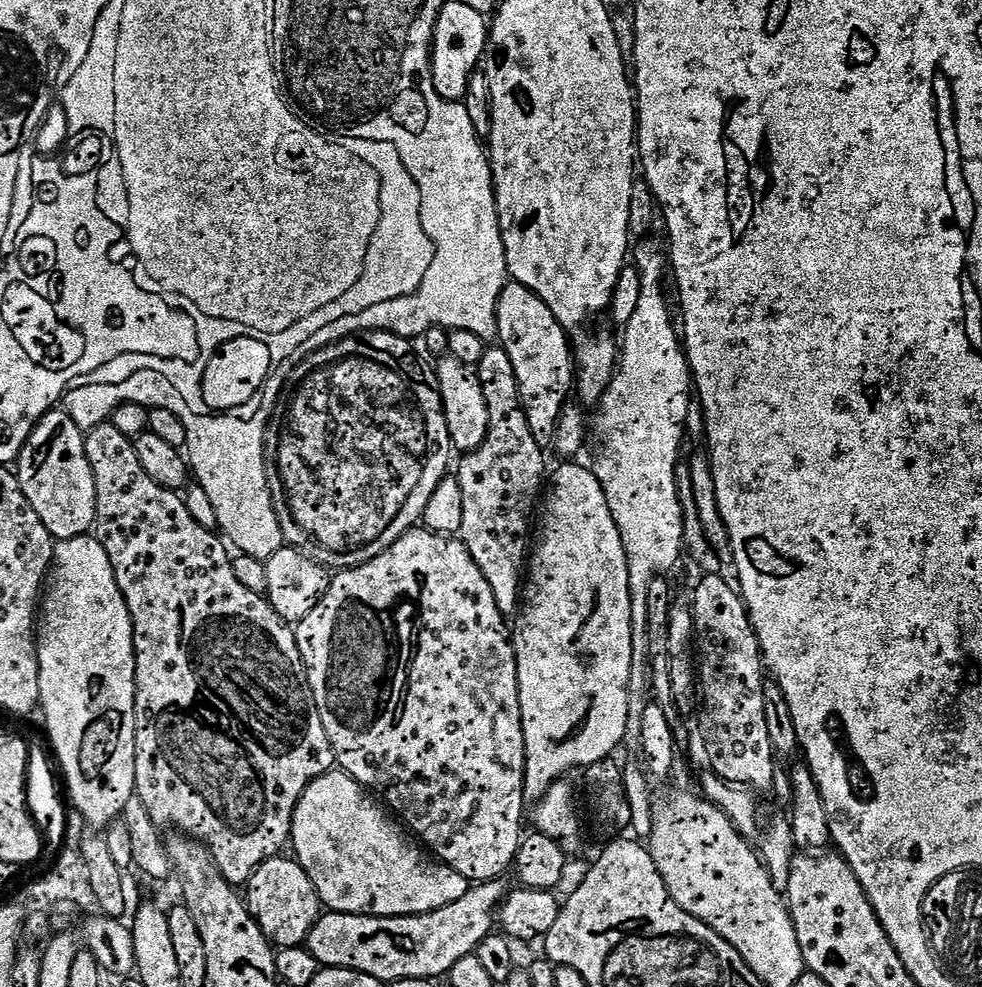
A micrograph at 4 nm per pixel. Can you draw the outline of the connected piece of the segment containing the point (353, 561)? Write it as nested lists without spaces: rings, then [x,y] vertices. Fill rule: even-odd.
[[[362,332],[355,336],[337,339],[337,344],[328,344],[317,350],[313,356],[308,356],[292,372],[288,385],[284,388],[284,397],[276,404],[276,413],[271,413],[270,423],[266,429],[266,463],[268,465],[268,485],[272,491],[272,501],[280,523],[309,536],[314,543],[328,551],[333,556],[326,560],[327,567],[332,570],[356,568],[365,560],[372,560],[382,554],[398,538],[419,525],[424,518],[426,502],[430,502],[430,494],[449,475],[448,459],[454,456],[450,430],[446,426],[446,414],[440,401],[440,394],[430,383],[430,376],[424,373],[424,364],[416,357],[412,349],[413,341],[403,336],[395,336],[389,332]]]

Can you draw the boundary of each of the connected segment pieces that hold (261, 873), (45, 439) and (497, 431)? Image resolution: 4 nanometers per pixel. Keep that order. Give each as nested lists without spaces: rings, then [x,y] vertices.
[[[279,855],[268,859],[249,876],[246,903],[248,911],[258,922],[269,941],[278,948],[301,947],[308,932],[322,914],[322,905],[316,887],[298,860]]]
[[[62,408],[47,412],[35,430],[31,432],[26,446],[20,452],[16,463],[19,484],[27,501],[34,507],[35,513],[42,519],[53,539],[57,541],[87,535],[94,527],[97,516],[97,487],[94,486],[93,468],[85,452],[84,432]]]
[[[503,346],[485,347],[478,371],[482,390],[486,394],[486,406],[490,410],[490,426],[482,446],[467,453],[461,459],[464,461],[460,464],[460,472],[455,473],[456,480],[462,486],[462,526],[458,536],[470,550],[474,562],[484,571],[484,577],[488,579],[494,590],[495,601],[498,602],[500,612],[505,616],[510,616],[520,606],[522,585],[530,552],[528,536],[531,528],[532,531],[534,528],[533,517],[537,515],[542,485],[546,480],[546,472],[544,476],[546,452],[538,446],[538,442],[534,442],[534,434],[530,434],[530,422],[526,422],[526,414],[520,401],[518,378],[514,374],[514,362],[510,362],[510,354],[506,354]]]

